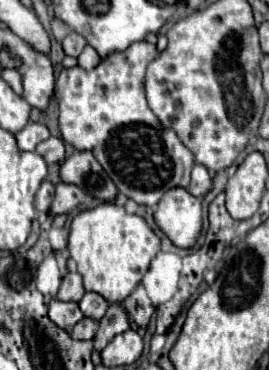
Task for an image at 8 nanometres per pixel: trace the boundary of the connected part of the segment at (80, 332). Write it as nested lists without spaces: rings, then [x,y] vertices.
[[[82,318],[70,332],[74,340],[92,340],[98,330],[98,322],[94,318]]]

